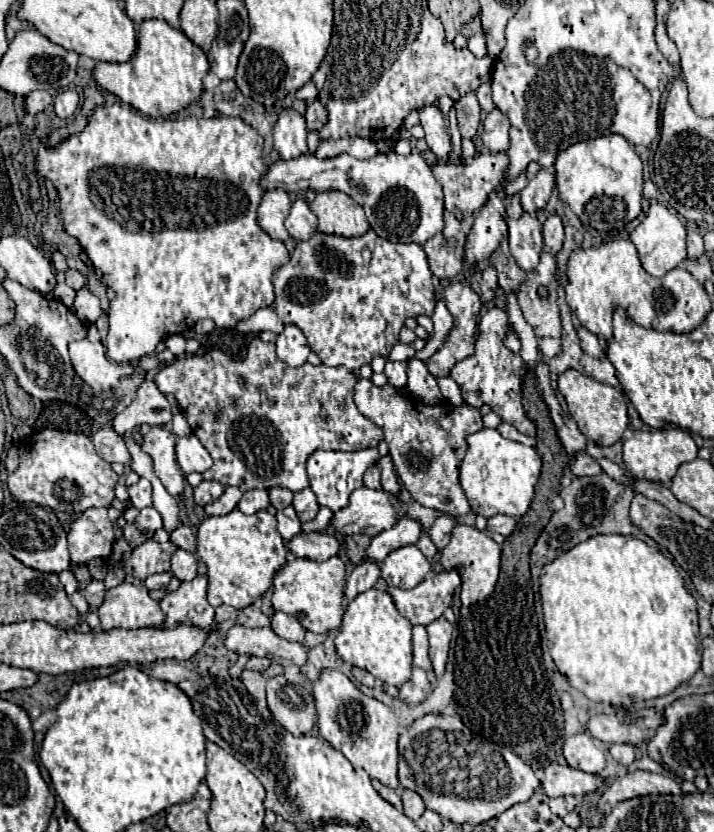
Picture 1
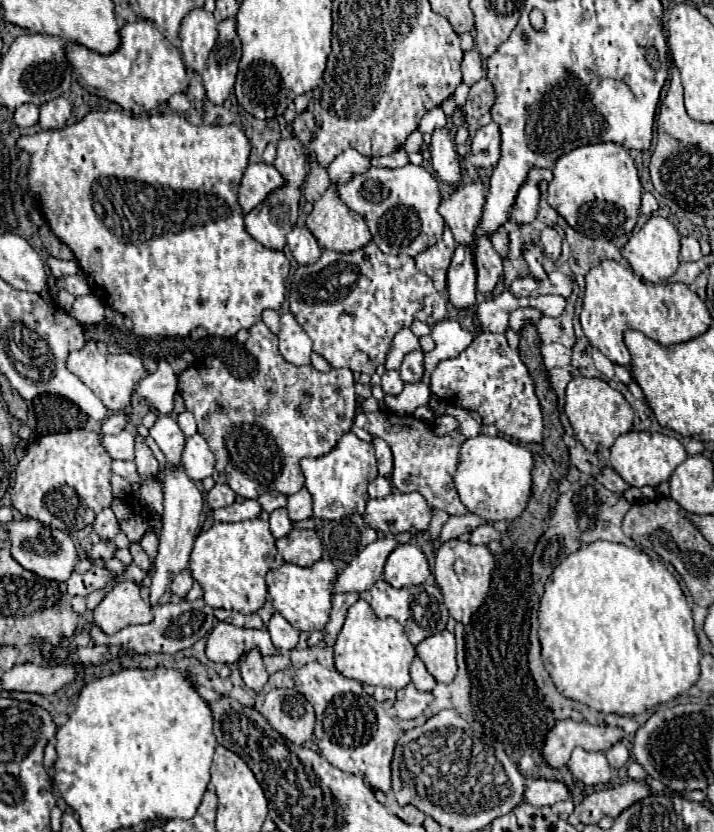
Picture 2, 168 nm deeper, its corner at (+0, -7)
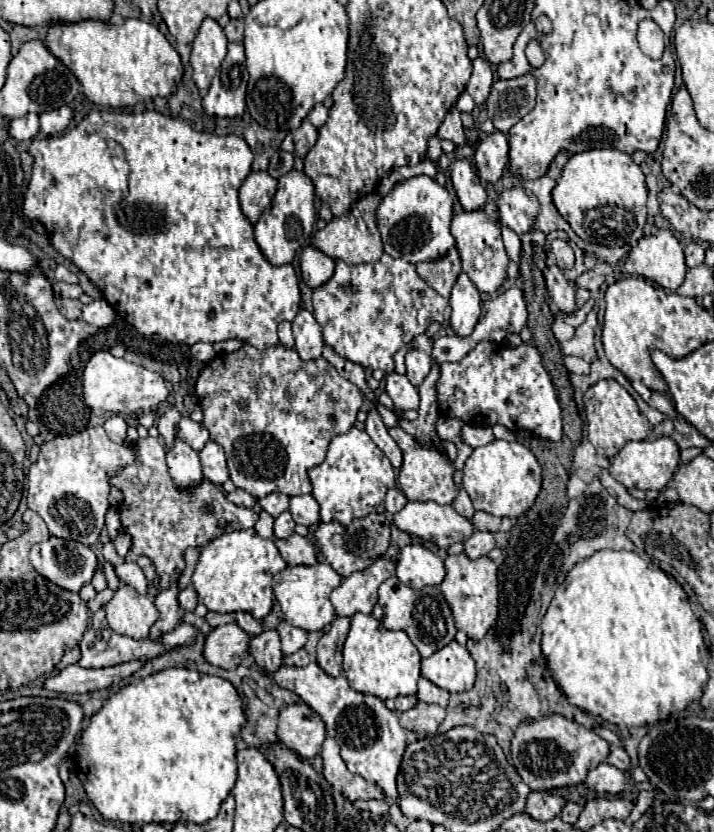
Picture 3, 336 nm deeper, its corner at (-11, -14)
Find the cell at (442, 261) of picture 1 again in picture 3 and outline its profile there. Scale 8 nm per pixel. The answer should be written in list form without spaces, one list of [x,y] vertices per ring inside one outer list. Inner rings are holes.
[[[453,247],[443,259],[439,261],[425,261],[417,265],[417,273],[419,277],[433,287],[439,295],[443,295],[445,299],[449,299],[451,295],[451,287],[455,283],[455,279],[461,273],[461,259],[457,249]]]

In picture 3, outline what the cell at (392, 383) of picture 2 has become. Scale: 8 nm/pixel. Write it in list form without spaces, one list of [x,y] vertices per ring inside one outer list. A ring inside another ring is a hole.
[[[389,373],[385,377],[385,391],[393,399],[393,403],[395,403],[395,407],[399,411],[407,411],[407,409],[417,409],[419,407],[417,387],[413,387],[411,381],[405,375]]]

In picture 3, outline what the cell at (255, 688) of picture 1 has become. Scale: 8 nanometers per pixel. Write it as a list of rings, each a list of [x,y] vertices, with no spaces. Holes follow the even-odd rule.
[[[265,629],[263,633],[255,635],[249,643],[249,653],[253,655],[255,663],[265,671],[275,671],[283,663],[283,653],[279,647],[279,633],[275,629]]]

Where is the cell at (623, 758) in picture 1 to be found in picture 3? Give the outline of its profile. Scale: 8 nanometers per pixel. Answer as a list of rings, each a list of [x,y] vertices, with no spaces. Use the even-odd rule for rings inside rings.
[[[611,747],[609,757],[605,759],[605,763],[611,763],[613,767],[617,767],[619,771],[627,771],[629,769],[629,755],[625,749],[621,747]]]

